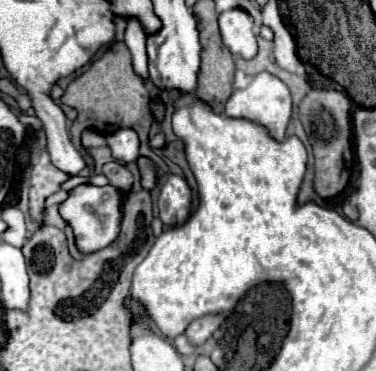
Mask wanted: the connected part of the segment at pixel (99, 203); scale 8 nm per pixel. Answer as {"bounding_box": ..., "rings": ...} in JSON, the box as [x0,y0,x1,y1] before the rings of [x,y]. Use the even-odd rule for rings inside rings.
{"bounding_box":[59,183,122,255],"rings":[[[81,183],[69,191],[69,197],[59,205],[59,215],[61,219],[73,229],[75,235],[75,245],[81,253],[89,255],[95,251],[101,251],[103,247],[111,245],[119,233],[121,227],[122,196],[111,185],[91,185],[91,183]]]}

